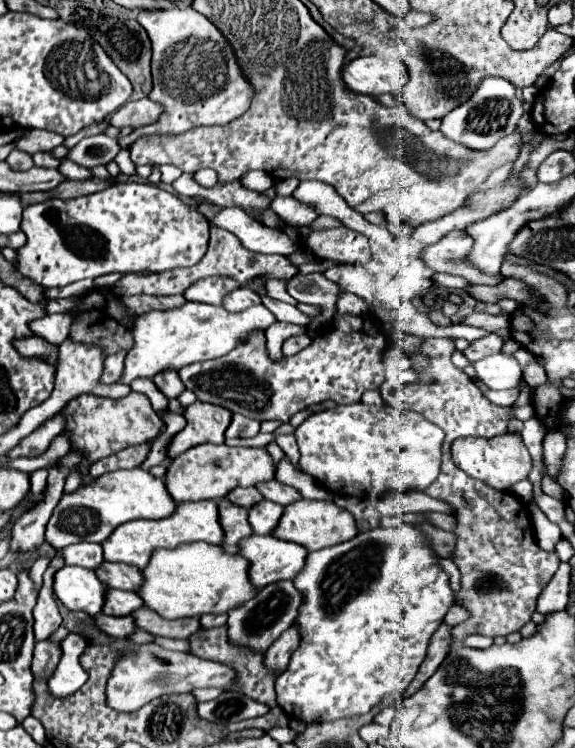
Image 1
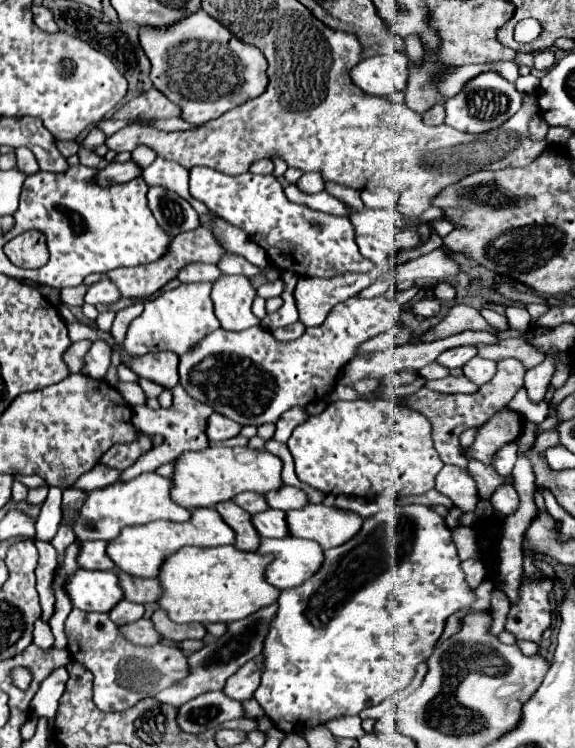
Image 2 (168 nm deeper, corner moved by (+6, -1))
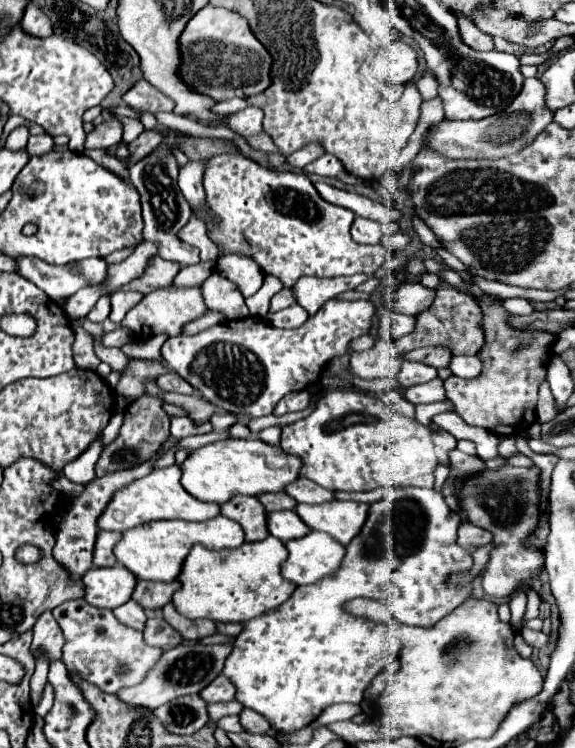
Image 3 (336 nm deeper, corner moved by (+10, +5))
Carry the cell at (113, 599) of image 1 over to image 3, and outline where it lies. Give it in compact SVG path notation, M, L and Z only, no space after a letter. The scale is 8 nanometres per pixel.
M126 601L124 605L120 605L120 607L116 607L114 609L114 617L120 621L120 623L124 623L124 625L128 625L128 627L132 627L132 629L138 629L138 631L142 631L144 629L144 623L146 623L146 615L144 615L144 609L140 607L140 605L136 605L136 601Z

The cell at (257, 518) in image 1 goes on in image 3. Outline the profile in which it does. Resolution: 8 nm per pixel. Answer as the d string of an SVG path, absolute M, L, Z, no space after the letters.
M276 511L276 513L268 513L268 531L270 535L274 535L280 541L288 541L288 539L298 539L304 537L310 529L302 523L302 519L294 513L294 511Z

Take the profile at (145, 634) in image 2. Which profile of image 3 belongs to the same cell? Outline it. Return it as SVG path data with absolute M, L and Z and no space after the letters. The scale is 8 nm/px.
M148 619L144 627L144 639L152 647L160 647L164 651L180 645L182 637L176 633L164 619Z

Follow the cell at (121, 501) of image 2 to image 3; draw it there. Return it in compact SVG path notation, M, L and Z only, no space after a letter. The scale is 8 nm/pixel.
M170 465L164 469L154 469L144 479L136 479L128 483L124 489L116 491L112 501L106 505L104 515L100 515L98 529L106 531L126 531L136 525L158 521L158 519L186 519L186 521L206 521L220 513L216 503L204 503L194 499L186 489L180 485L180 467Z

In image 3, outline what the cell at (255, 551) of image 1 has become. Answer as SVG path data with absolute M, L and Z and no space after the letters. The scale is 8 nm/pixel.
M310 531L296 541L286 541L284 547L288 549L288 559L280 571L296 585L310 585L334 573L346 553L344 545L322 531Z

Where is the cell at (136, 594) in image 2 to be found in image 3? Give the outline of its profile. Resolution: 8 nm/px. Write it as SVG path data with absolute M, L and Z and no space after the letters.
M138 581L132 593L132 599L138 601L144 609L162 609L172 601L172 593L178 589L178 581L156 583L156 581Z

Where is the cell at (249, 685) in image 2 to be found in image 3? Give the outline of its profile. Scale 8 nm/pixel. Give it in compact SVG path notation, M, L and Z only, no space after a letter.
M218 675L206 689L200 691L206 703L218 703L218 701L232 701L236 695L236 689L232 681L228 681L224 675Z

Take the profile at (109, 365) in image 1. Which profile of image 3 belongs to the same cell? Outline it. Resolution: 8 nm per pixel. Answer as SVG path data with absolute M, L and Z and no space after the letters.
M116 291L110 295L112 301L112 311L110 311L110 321L120 323L124 319L124 315L132 309L132 305L136 305L142 299L140 293L134 291Z

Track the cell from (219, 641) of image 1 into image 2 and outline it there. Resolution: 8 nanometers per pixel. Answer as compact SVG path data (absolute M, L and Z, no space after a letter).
M256 699L244 701L242 707L244 707L244 717L248 717L248 719L258 719L264 715L264 711L260 711L260 705L256 703Z

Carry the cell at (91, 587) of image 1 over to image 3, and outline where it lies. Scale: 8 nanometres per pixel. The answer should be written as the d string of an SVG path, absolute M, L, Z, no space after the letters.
M118 563L114 567L92 567L84 577L84 599L90 605L114 609L126 603L136 587L136 577Z

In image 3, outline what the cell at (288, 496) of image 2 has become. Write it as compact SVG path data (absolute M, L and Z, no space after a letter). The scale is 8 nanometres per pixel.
M296 479L294 483L286 485L284 491L298 503L326 503L326 501L334 499L332 491L316 485L314 481L308 481L308 479Z

